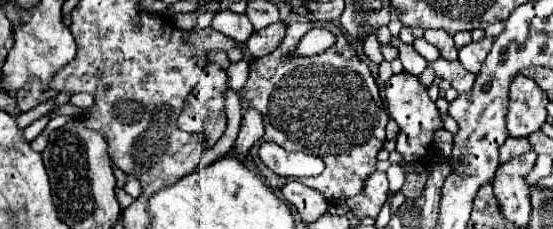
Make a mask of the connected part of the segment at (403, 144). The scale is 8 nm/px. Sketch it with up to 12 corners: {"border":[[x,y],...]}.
{"border":[[409,72],[385,84],[405,162],[431,158],[443,126],[435,102]]}

